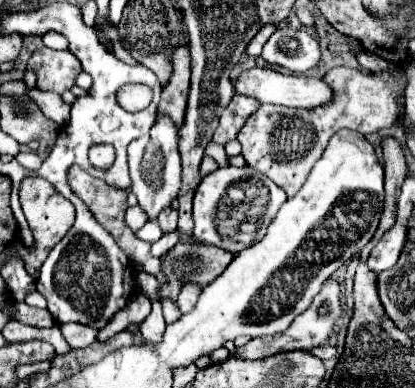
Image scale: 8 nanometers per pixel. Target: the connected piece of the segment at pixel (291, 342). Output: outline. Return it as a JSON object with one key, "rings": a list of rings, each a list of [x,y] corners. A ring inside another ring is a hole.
{"rings":[[[329,278],[325,282],[325,286],[321,288],[321,292],[313,298],[311,306],[299,314],[295,318],[295,322],[285,330],[285,332],[279,332],[279,334],[273,334],[273,336],[259,336],[259,338],[253,338],[249,344],[237,348],[235,356],[237,358],[249,358],[249,360],[255,360],[255,358],[267,358],[267,356],[273,356],[273,354],[279,354],[279,352],[289,352],[289,350],[313,350],[313,348],[319,348],[323,346],[335,332],[335,322],[339,320],[343,312],[343,302],[341,302],[341,284],[339,280],[335,278]]]}

